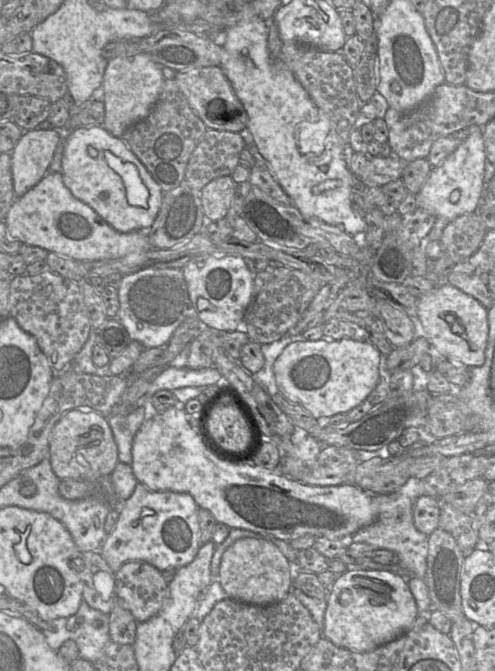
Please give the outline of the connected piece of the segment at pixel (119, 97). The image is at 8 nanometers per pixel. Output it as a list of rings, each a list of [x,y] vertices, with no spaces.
[[[146,53],[109,59],[101,85],[105,107],[102,126],[111,135],[122,137],[128,128],[149,115],[158,99],[163,80],[161,66]]]

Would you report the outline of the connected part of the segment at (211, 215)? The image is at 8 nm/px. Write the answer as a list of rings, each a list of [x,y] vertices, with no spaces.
[[[221,176],[202,188],[201,204],[206,224],[227,216],[237,194],[237,186],[231,176]]]

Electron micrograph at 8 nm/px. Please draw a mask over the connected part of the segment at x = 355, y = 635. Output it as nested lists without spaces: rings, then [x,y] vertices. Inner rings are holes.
[[[347,570],[327,589],[322,636],[336,646],[365,653],[385,645],[404,633],[418,617],[418,608],[407,578],[382,570]]]

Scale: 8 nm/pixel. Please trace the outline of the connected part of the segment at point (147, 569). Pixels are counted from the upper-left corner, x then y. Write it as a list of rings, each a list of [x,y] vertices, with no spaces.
[[[127,561],[115,572],[117,604],[129,610],[136,621],[157,615],[169,597],[169,583],[145,561]]]

